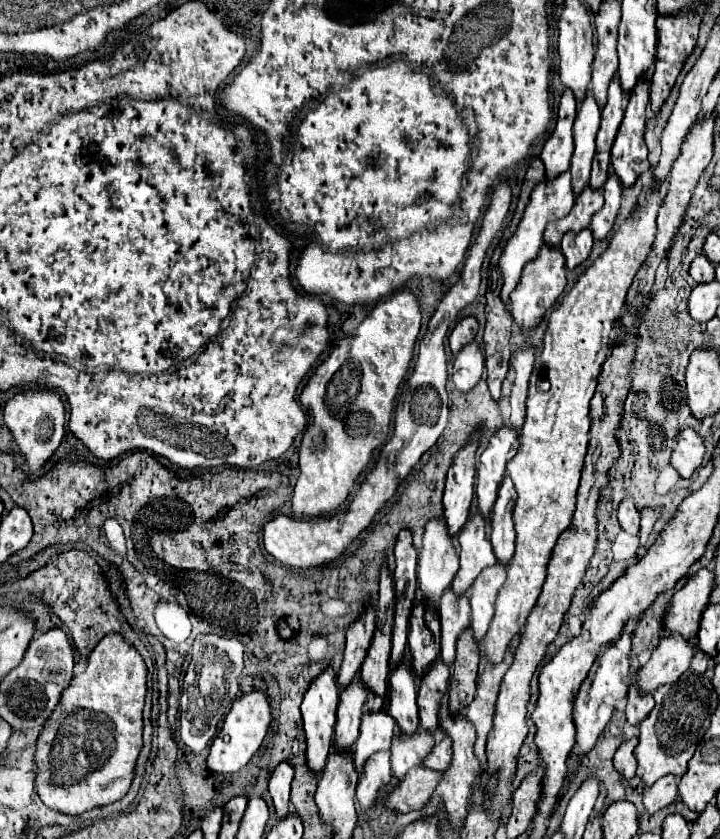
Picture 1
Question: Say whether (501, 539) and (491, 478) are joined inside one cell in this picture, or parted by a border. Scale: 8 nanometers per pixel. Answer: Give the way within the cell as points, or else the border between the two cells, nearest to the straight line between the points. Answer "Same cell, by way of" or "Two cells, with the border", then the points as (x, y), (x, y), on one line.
Two cells, with the border (488, 522), (491, 519), (491, 510), (494, 508), (494, 503), (498, 498), (498, 489), (500, 489), (500, 485), (502, 484), (503, 478), (507, 474)

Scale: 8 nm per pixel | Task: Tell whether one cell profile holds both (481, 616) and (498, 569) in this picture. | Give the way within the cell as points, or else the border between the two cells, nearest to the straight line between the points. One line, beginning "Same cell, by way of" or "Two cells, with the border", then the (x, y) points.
Same cell, by way of (486, 608)

